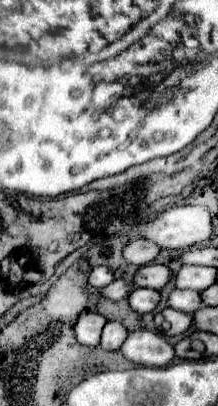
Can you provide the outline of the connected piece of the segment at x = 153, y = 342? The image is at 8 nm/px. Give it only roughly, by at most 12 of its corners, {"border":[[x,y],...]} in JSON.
{"border":[[150,330],[130,332],[120,350],[140,366],[166,366],[174,348]]}

